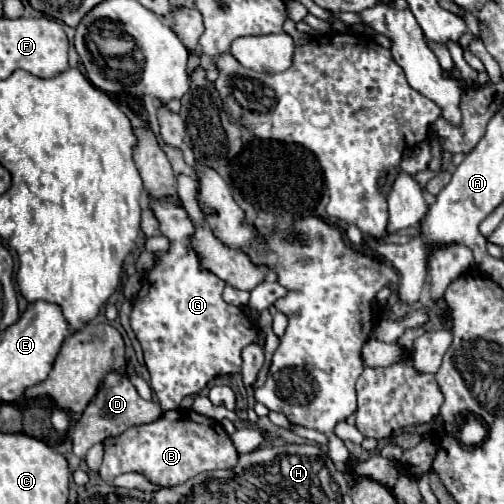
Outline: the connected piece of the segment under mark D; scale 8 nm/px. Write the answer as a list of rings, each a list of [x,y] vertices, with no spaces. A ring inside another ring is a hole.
[[[110,372],[104,380],[104,386],[100,388],[100,392],[96,394],[96,398],[90,402],[90,406],[84,410],[82,418],[78,420],[76,428],[74,428],[74,454],[78,458],[84,458],[86,452],[102,442],[108,436],[116,436],[122,434],[126,428],[136,426],[136,424],[146,424],[146,422],[154,422],[158,420],[162,414],[162,408],[156,402],[148,402],[142,400],[136,392],[136,388],[132,386],[132,382],[128,380],[128,376]]]

